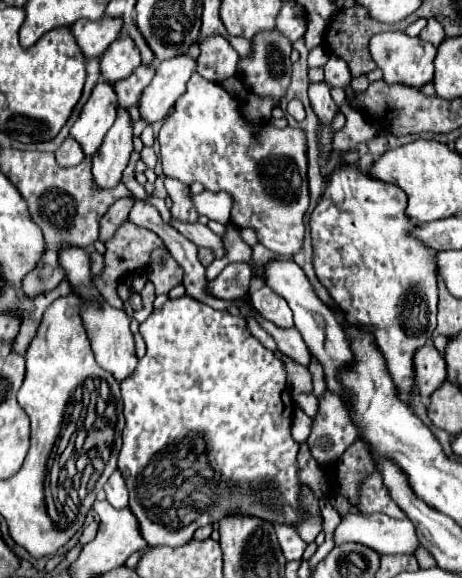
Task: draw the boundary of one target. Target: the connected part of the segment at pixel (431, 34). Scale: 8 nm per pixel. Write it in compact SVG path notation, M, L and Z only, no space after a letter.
M429 21L427 27L419 33L419 37L421 37L423 41L429 41L429 43L433 43L435 47L439 47L439 45L445 41L445 31L443 31L441 23L437 23L437 21Z

